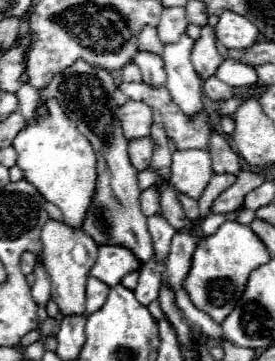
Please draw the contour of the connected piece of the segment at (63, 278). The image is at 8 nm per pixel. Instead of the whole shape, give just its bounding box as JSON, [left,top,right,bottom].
[42,219,98,315]

